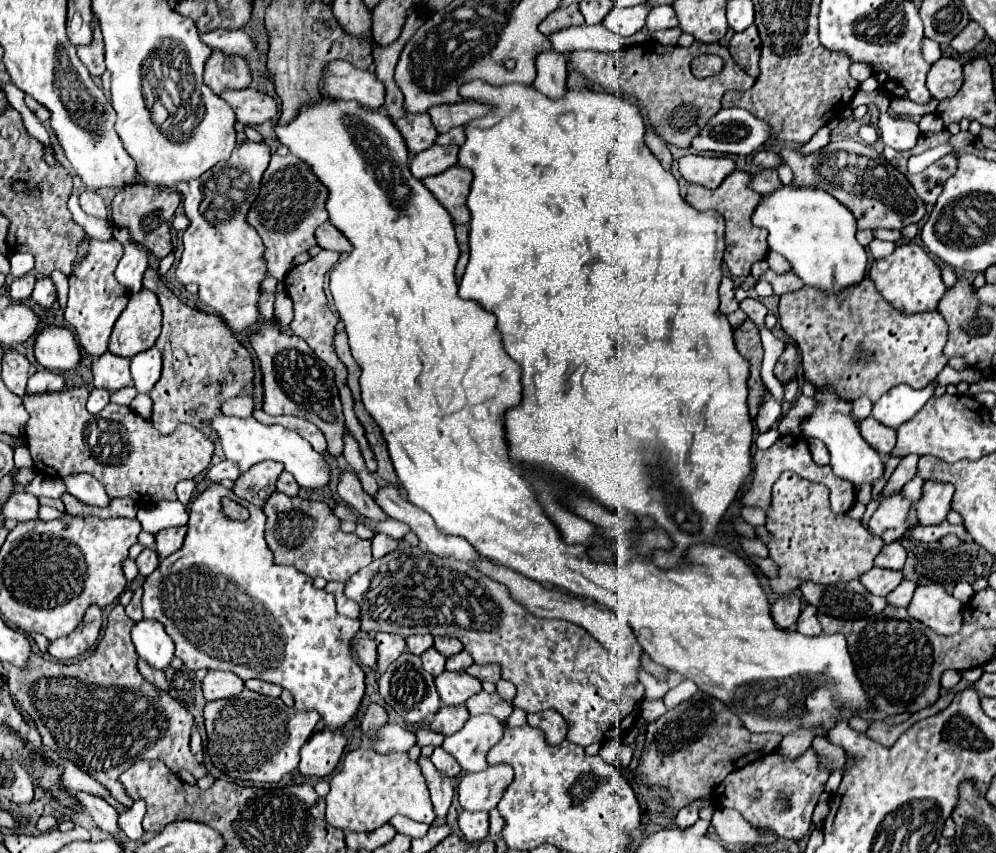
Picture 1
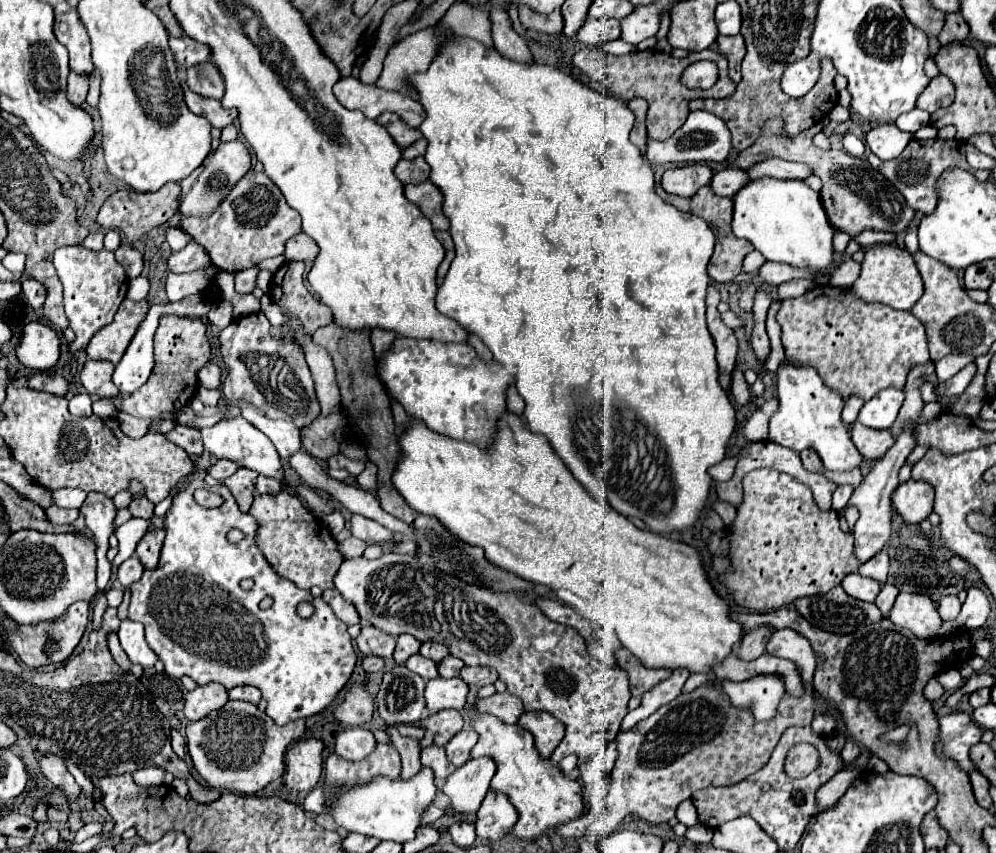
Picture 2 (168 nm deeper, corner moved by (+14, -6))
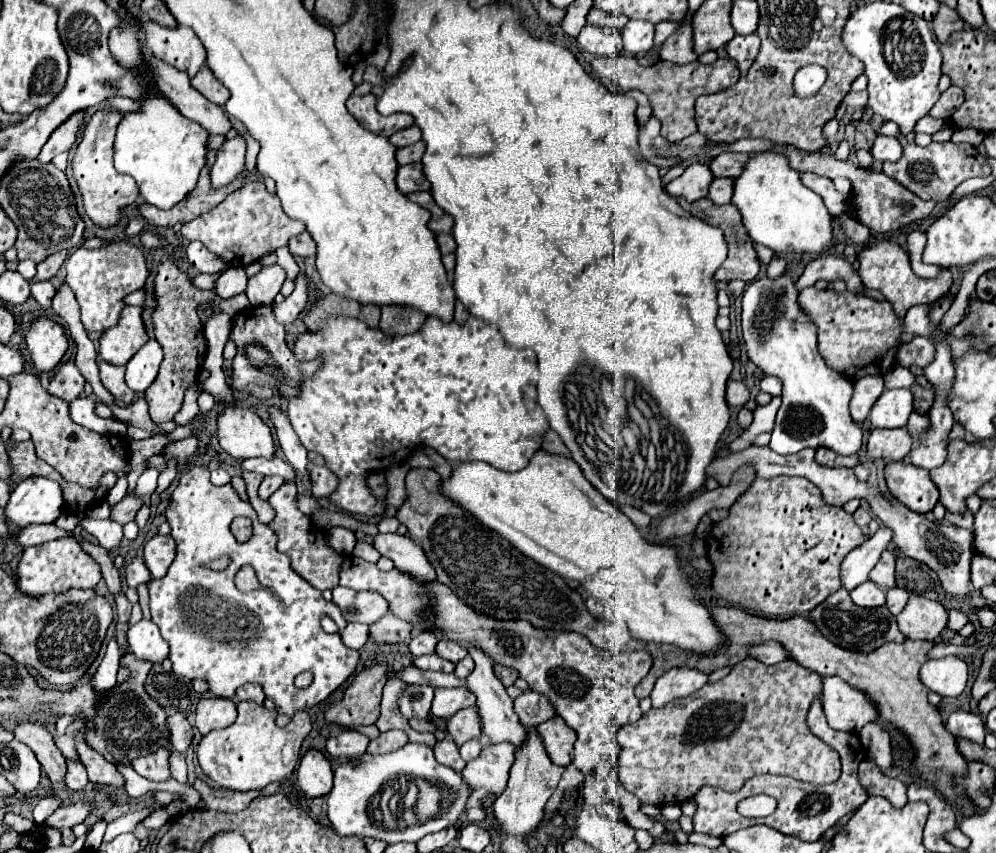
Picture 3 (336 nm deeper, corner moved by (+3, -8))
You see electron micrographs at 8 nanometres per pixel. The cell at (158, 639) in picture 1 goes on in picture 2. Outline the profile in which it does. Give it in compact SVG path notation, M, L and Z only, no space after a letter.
M124 620L120 624L120 630L118 630L118 636L120 636L120 644L124 648L124 652L128 654L128 658L134 662L134 664L140 664L144 668L150 668L156 664L158 656L154 654L154 650L146 644L144 640L144 626L140 622L134 622L134 620Z

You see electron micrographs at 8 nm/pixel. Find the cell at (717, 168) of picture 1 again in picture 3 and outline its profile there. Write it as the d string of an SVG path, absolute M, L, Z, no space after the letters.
M691 164L679 178L667 184L667 194L683 196L687 202L695 202L709 194L709 184L713 182L713 174L705 164Z

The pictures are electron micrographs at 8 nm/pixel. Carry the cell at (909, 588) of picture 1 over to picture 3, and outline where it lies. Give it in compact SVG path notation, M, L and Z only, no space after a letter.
M891 588L891 590L887 592L887 602L885 602L885 606L889 608L889 612L891 612L893 616L897 616L897 614L907 606L907 600L909 600L909 592L907 592L907 590L903 590L903 588Z

